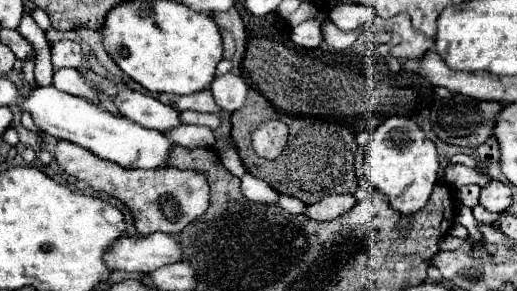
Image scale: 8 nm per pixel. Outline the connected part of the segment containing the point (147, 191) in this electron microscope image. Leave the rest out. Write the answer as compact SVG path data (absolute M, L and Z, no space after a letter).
M58 141L56 159L60 169L68 175L88 181L96 191L104 191L122 203L126 203L134 215L134 223L140 235L150 235L156 231L162 233L180 233L188 223L198 219L210 205L210 187L200 171L182 171L176 167L168 169L122 169L112 161L102 161L94 157L88 149L82 149L70 141Z

